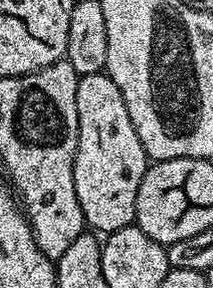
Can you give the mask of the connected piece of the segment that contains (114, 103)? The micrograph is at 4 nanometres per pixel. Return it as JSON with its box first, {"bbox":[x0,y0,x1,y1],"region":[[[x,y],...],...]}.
{"bbox":[75,72,147,236],"region":[[[102,72],[78,77],[75,108],[79,108],[75,196],[79,196],[79,208],[83,208],[86,227],[108,236],[119,228],[134,225],[137,216],[135,200],[147,165],[145,149],[139,144],[131,116],[127,116],[127,104],[123,104],[123,96],[108,74]]]}

